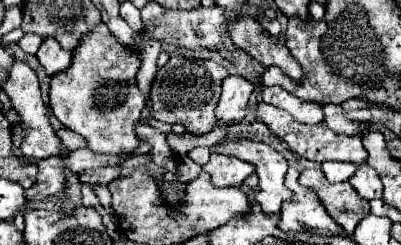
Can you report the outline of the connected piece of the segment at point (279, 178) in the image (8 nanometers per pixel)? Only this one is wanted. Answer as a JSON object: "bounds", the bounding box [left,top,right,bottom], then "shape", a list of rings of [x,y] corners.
{"bounds":[188,139,292,215],"shape":[[[240,139],[240,141],[218,143],[218,145],[214,145],[214,147],[210,147],[210,149],[208,149],[208,147],[194,147],[194,149],[188,153],[188,157],[190,157],[194,163],[198,163],[198,165],[206,165],[208,155],[212,155],[212,153],[234,155],[234,157],[238,157],[238,159],[242,159],[242,161],[248,161],[248,163],[252,163],[252,165],[256,167],[256,175],[260,177],[260,185],[258,185],[260,191],[258,191],[258,195],[256,195],[256,201],[262,205],[262,211],[264,211],[264,213],[268,213],[268,215],[280,213],[282,201],[288,199],[288,197],[292,197],[292,193],[284,187],[284,175],[286,175],[288,163],[286,163],[284,155],[278,153],[278,151],[274,151],[270,145],[258,143],[258,141],[250,141],[250,139]]]}

